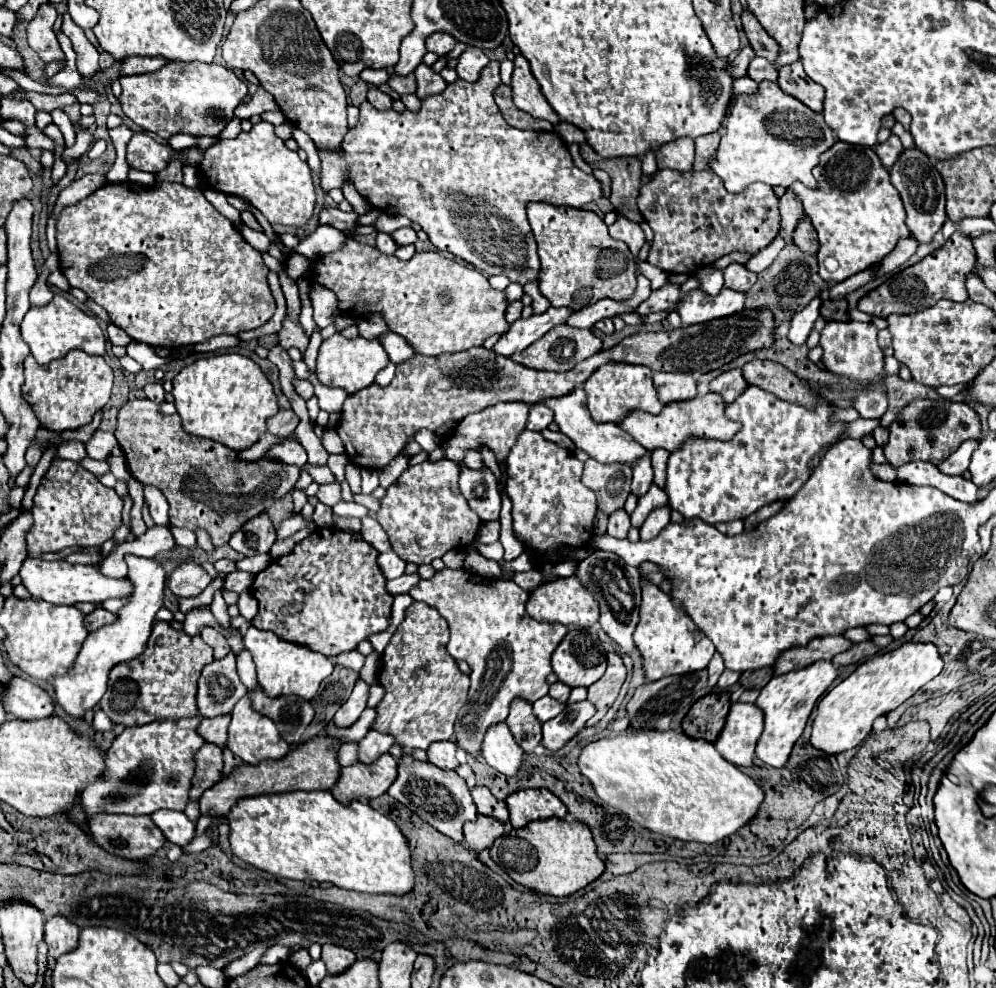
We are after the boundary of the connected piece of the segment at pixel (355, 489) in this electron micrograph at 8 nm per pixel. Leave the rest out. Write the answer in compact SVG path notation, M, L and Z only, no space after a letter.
M354 464L346 466L346 480L350 484L352 494L360 494L360 468Z

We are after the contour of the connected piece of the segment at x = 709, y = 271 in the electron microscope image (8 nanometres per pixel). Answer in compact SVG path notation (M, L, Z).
M712 266L708 268L702 268L700 274L696 276L700 280L700 290L704 290L706 294L714 296L718 294L718 290L722 290L722 284L724 284L724 278L722 278L722 270L714 270Z

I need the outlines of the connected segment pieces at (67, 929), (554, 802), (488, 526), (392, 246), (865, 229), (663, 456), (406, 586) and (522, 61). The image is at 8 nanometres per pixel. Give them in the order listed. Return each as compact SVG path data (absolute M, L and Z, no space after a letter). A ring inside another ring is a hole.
M52 916L50 920L46 920L44 926L44 942L48 944L48 956L56 960L62 954L68 954L68 950L74 950L78 946L78 936L80 930L76 924L72 924L64 916Z
M518 790L506 798L506 804L512 828L524 828L534 820L566 816L566 806L550 790Z
M498 520L483 523L478 532L477 540L483 544L492 544L499 540L500 523Z
M378 232L378 238L376 238L376 248L384 254L394 254L396 252L396 242L392 240L390 234L382 234Z
M836 142L828 152L822 154L820 164L812 170L812 174L818 180L818 190L806 188L800 182L794 182L790 190L802 200L804 212L818 232L818 272L824 280L844 282L852 274L872 268L894 250L898 240L910 236L910 230L904 224L902 200L890 184L888 170L882 168L874 148ZM826 258L838 260L838 268L828 270L824 266Z
M654 450L652 452L652 470L654 470L654 484L664 490L666 484L666 462L670 452L668 450Z
M404 574L404 576L396 578L396 580L388 580L388 590L390 590L390 594L394 594L394 596L406 594L418 580L420 580L418 574Z
M524 56L514 58L514 72L512 72L510 86L512 86L514 104L518 110L524 110L534 118L542 118L542 120L548 120L552 124L560 122L556 112L550 108L544 94L540 92L540 86L536 82L536 78L532 76L530 64Z

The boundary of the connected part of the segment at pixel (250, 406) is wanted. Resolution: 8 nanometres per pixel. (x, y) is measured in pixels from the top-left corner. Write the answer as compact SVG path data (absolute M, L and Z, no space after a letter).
M222 354L200 358L182 368L172 380L172 396L184 432L224 444L234 452L242 452L256 444L266 432L266 418L278 412L272 384L258 364L240 354Z

